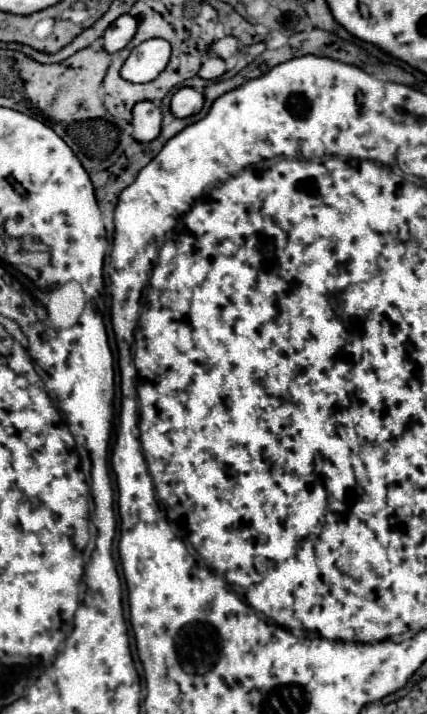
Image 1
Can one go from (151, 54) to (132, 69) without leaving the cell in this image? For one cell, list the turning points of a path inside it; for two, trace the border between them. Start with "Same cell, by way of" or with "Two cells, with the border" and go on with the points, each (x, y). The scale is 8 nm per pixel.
Same cell, by way of (133, 69)

